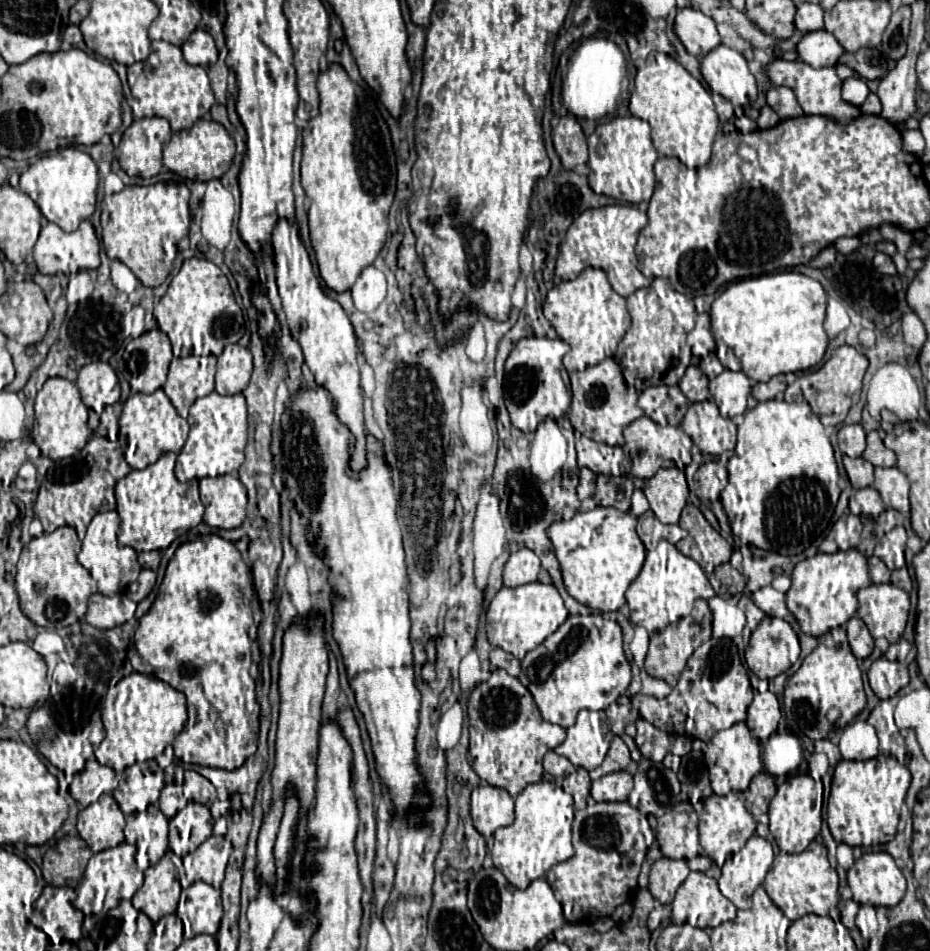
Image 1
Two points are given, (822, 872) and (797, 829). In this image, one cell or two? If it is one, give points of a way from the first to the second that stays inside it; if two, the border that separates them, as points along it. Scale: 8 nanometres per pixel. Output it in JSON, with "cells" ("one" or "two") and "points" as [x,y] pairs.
{"cells":"two","points":[[800,853],[806,850],[806,848],[813,841],[818,839]]}

